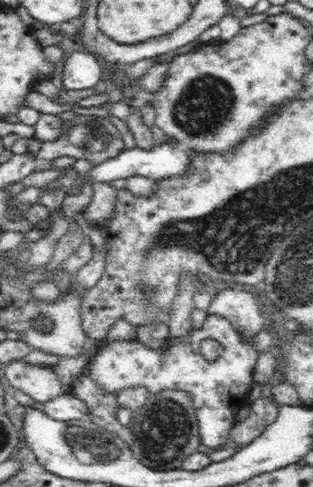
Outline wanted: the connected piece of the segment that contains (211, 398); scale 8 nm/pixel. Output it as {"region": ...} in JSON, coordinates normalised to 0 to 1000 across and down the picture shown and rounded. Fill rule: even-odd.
{"region":[[[665,645],[645,671],[617,678],[610,694],[597,696],[591,704],[534,698],[514,717],[457,713],[444,698],[387,706],[335,700],[297,743],[278,752],[272,770],[332,805],[367,811],[419,795],[463,795],[479,807],[514,807],[534,799],[597,803],[629,852],[642,912],[687,924],[719,914],[757,846],[789,825],[824,727],[802,704],[776,700],[738,659],[700,647]],[[652,698],[687,698],[712,713],[706,731],[681,743],[655,739],[642,727]]]}

